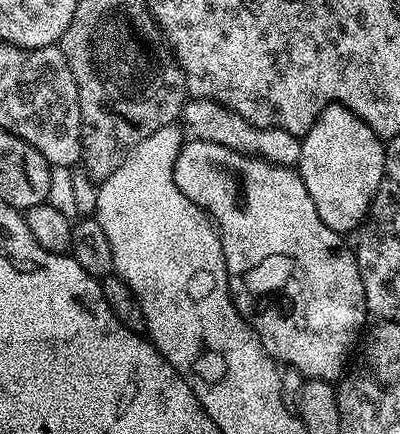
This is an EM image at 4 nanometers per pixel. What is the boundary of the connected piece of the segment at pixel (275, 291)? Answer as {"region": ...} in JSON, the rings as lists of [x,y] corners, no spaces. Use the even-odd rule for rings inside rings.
{"region":[[[187,140],[179,149],[174,171],[177,188],[181,188],[181,192],[185,192],[185,196],[189,196],[189,200],[193,200],[193,204],[197,204],[206,214],[211,215],[211,220],[219,231],[223,255],[227,261],[227,283],[231,289],[231,298],[235,302],[235,307],[247,319],[252,330],[261,340],[265,352],[269,352],[269,356],[284,367],[300,370],[304,379],[320,378],[332,384],[338,383],[348,369],[347,357],[350,356],[355,341],[357,341],[357,346],[365,327],[368,325],[369,311],[365,300],[365,288],[361,280],[359,262],[355,258],[354,249],[343,243],[346,242],[344,235],[338,234],[333,228],[329,228],[325,224],[325,220],[321,220],[321,216],[317,216],[317,208],[313,208],[313,200],[301,180],[298,169],[289,166],[275,166],[272,162],[266,162],[264,158],[252,158],[237,152],[233,148],[225,148],[221,144]]]}

